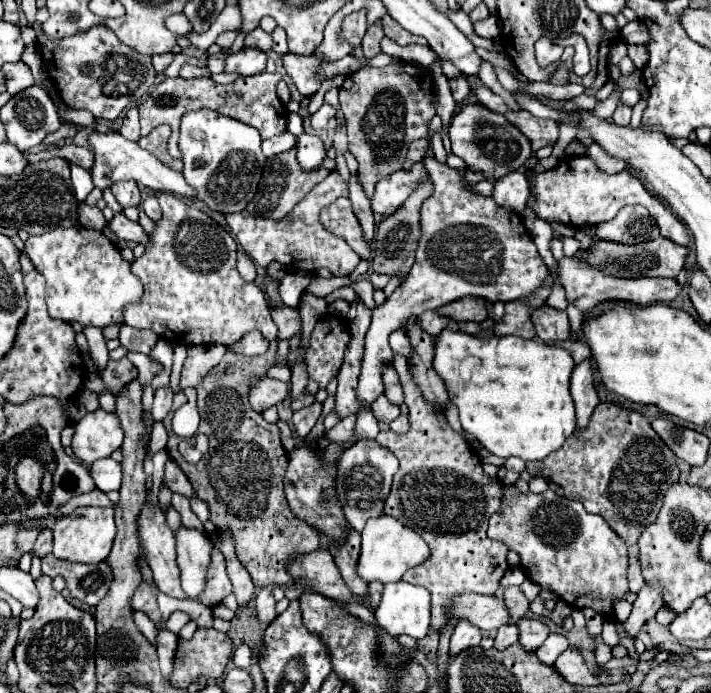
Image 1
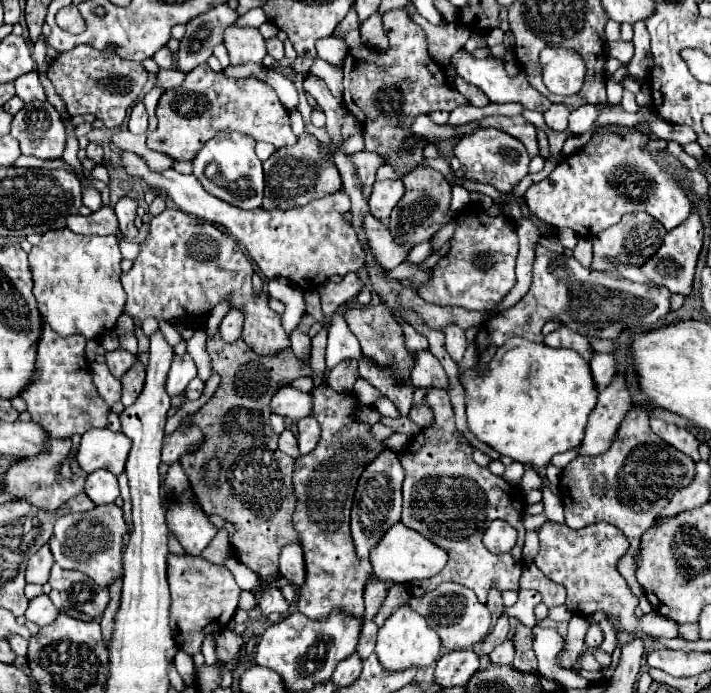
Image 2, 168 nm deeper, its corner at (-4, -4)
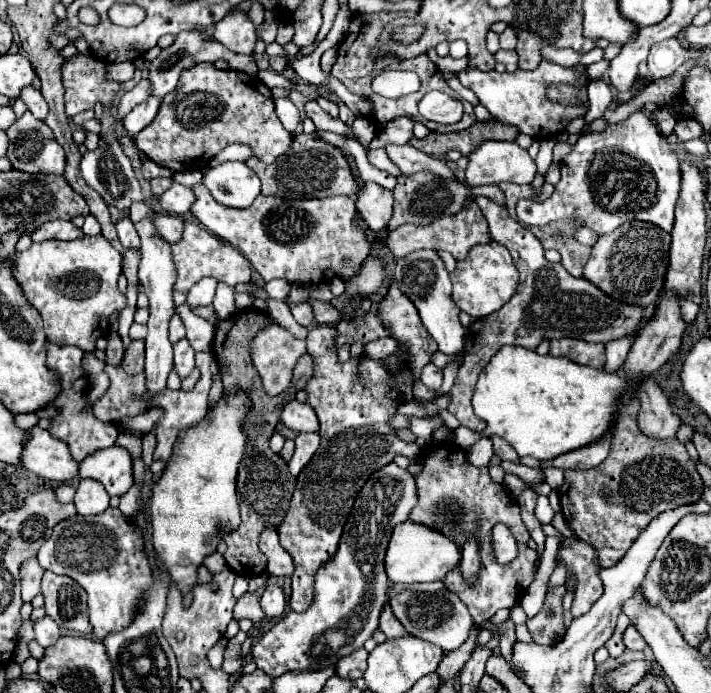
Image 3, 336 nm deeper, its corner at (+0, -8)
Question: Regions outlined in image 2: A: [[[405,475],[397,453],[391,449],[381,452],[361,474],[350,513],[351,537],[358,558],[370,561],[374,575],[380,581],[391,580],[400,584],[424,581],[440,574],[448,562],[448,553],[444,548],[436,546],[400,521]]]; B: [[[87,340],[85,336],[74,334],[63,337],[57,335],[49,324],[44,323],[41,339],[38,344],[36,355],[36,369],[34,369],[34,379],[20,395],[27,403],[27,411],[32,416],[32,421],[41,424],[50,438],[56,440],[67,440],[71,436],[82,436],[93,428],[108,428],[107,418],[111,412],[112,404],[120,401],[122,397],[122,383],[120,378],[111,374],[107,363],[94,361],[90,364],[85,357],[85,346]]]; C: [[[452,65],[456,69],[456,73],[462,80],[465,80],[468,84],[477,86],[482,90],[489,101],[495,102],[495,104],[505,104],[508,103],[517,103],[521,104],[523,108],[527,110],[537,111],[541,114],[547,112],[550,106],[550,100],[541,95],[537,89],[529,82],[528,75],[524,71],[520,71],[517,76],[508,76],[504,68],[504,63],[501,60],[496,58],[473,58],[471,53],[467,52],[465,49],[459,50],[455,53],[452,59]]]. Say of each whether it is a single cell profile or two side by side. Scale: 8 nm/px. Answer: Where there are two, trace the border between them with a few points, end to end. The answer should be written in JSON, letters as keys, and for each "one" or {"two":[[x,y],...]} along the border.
{"A":{"two":[[400,521],[397,521],[380,538],[370,552],[369,559]]},"B":{"two":[[90,364],[89,374],[97,393],[111,405]]},"C":"one"}

